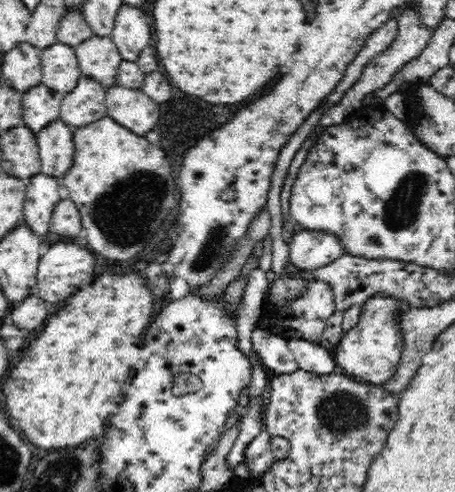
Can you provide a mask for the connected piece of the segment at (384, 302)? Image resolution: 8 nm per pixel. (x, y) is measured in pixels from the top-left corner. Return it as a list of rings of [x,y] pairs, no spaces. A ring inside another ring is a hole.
[[[375,295],[363,303],[363,315],[351,329],[332,347],[335,363],[340,373],[357,381],[380,385],[394,373],[402,356],[403,342],[396,323],[396,313],[405,305],[385,295]]]

